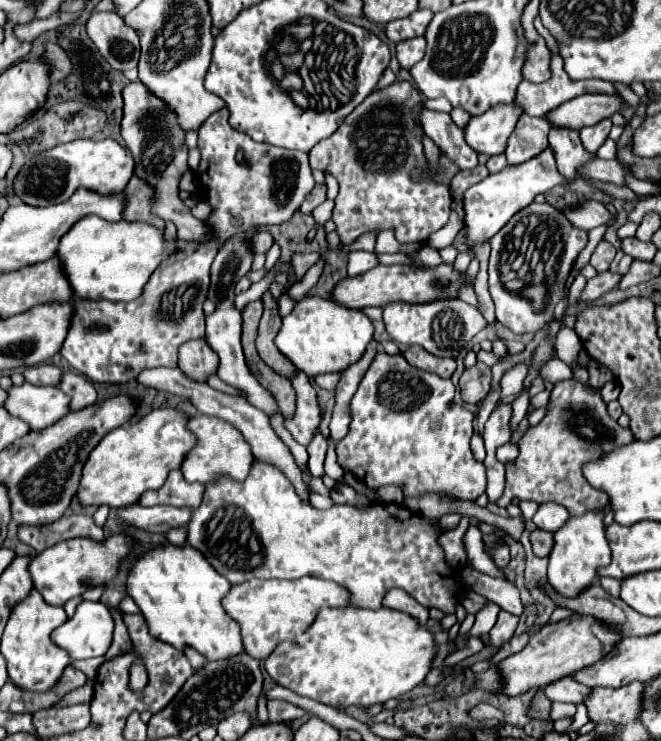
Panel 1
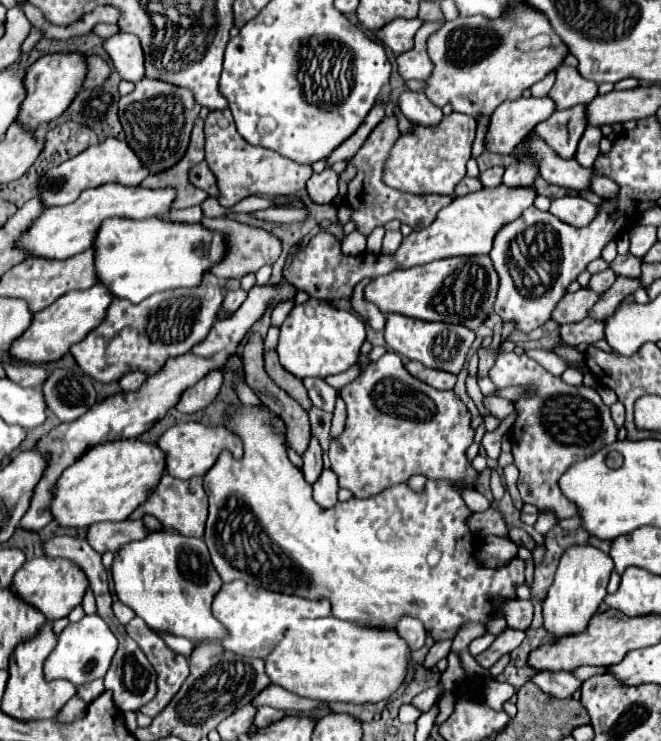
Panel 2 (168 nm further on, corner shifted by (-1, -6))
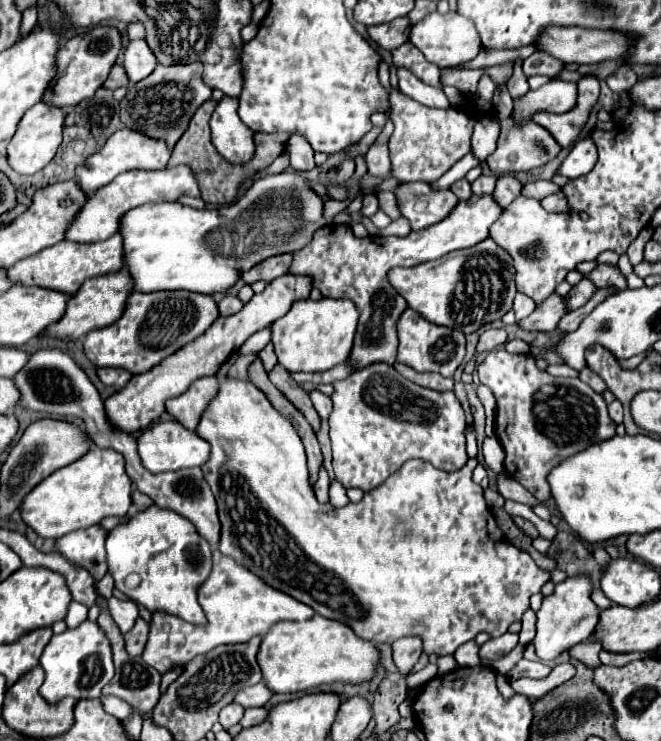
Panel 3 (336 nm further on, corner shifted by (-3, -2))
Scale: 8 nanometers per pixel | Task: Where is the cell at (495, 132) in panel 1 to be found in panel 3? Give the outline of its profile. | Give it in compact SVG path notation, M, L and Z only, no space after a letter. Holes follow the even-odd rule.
M551 80L549 84L541 86L539 90L531 90L525 96L515 100L513 118L515 120L531 120L535 110L547 110L547 112L565 112L575 108L577 102L577 84L575 82L563 82L563 80Z

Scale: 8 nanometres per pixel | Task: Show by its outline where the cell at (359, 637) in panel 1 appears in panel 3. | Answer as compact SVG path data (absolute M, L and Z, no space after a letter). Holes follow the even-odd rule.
M319 614L303 622L277 622L263 638L257 662L263 672L267 688L273 692L305 692L331 682L365 682L373 676L379 660L377 648L355 636L351 628L341 622L331 622Z

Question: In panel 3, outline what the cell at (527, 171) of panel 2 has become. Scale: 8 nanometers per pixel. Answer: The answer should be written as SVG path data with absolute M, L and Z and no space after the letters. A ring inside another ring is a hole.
M501 176L497 180L493 198L501 208L507 208L519 194L521 194L521 182L515 180L513 176Z

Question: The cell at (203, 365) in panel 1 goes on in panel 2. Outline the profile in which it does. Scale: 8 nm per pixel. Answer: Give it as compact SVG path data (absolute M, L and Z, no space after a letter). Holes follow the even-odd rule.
M219 370L209 372L205 378L201 378L197 384L189 386L181 394L181 398L179 398L175 408L179 412L185 412L185 414L191 414L191 412L207 408L211 404L211 400L217 396L221 384L223 384L223 374Z

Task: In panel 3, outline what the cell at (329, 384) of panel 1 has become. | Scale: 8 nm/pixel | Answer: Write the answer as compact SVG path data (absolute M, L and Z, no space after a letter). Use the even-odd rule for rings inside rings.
M311 392L311 402L313 402L313 406L315 406L315 410L319 412L321 418L329 418L331 408L333 408L329 396L325 396L321 392Z

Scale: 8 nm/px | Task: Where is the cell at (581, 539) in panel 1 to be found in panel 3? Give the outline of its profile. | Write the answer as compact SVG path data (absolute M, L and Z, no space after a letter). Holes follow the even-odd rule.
M571 576L555 586L555 592L543 598L543 606L537 612L537 634L533 640L535 654L539 660L551 662L561 652L589 638L599 622L599 608L591 600L591 580L589 576Z

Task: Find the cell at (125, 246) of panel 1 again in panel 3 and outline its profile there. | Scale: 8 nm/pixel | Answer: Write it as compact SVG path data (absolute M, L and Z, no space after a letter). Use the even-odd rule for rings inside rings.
M281 172L255 180L237 202L227 206L197 210L183 206L181 202L143 204L123 216L121 234L125 246L125 266L135 280L135 290L189 290L199 294L223 294L239 280L243 270L251 270L251 266L257 266L271 256L301 250L307 242L311 242L315 230L321 230L323 226L327 226L327 220L323 218L323 200L309 186L309 180L301 174Z

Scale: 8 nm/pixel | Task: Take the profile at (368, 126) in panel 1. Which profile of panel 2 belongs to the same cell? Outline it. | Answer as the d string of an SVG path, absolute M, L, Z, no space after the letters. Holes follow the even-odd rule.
M391 112L385 116L369 134L369 138L363 142L359 152L347 160L347 164L353 164L357 168L357 176L349 184L349 192L345 202L353 208L351 222L355 224L355 230L363 236L369 236L377 226L385 226L389 220L399 220L401 224L411 226L413 230L427 228L437 212L451 204L453 198L449 196L413 196L409 192L393 190L391 186L385 186L383 172L385 172L385 158L389 158L389 150L393 148L393 142L401 136L397 128L397 116Z

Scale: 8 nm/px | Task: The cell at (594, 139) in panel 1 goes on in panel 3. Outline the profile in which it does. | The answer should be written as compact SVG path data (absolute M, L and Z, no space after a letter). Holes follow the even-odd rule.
M583 138L581 142L577 142L569 156L563 160L563 164L559 166L557 174L565 176L565 178L579 178L583 174L587 174L597 162L597 150L595 144L591 144L591 138Z

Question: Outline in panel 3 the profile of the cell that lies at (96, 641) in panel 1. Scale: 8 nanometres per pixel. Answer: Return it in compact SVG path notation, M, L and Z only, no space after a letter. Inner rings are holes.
M85 620L75 630L65 630L53 636L47 648L43 650L39 664L45 670L45 682L39 688L39 694L49 704L57 704L65 696L71 696L75 700L99 698L103 686L115 674L113 658L111 658L111 644L107 642L107 636L101 632L101 628L89 620ZM95 670L97 670L97 680L95 680Z

